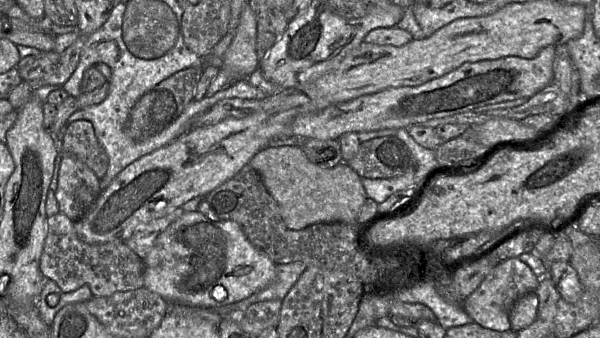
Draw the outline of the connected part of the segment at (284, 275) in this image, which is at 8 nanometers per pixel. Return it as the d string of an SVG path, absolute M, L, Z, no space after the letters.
M292 262L287 264L276 265L276 277L273 283L268 287L257 292L246 299L241 301L221 306L219 308L208 308L213 309L222 317L229 315L230 313L245 310L250 305L269 301L269 300L282 300L286 297L291 288L298 281L300 276L307 269L307 265L303 262Z

